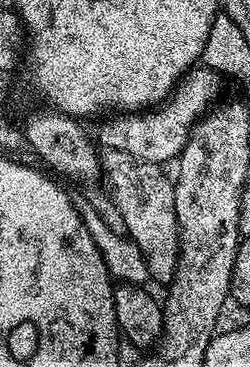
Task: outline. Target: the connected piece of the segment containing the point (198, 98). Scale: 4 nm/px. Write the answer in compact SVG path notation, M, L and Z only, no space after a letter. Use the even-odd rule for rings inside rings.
M194 65L177 82L173 94L164 103L158 103L144 113L117 113L102 118L102 123L97 127L97 135L95 131L96 142L105 149L131 153L131 157L139 161L158 165L172 164L187 145L194 125L205 118L218 102L217 94L221 91L221 83L222 76L216 71L204 65Z

